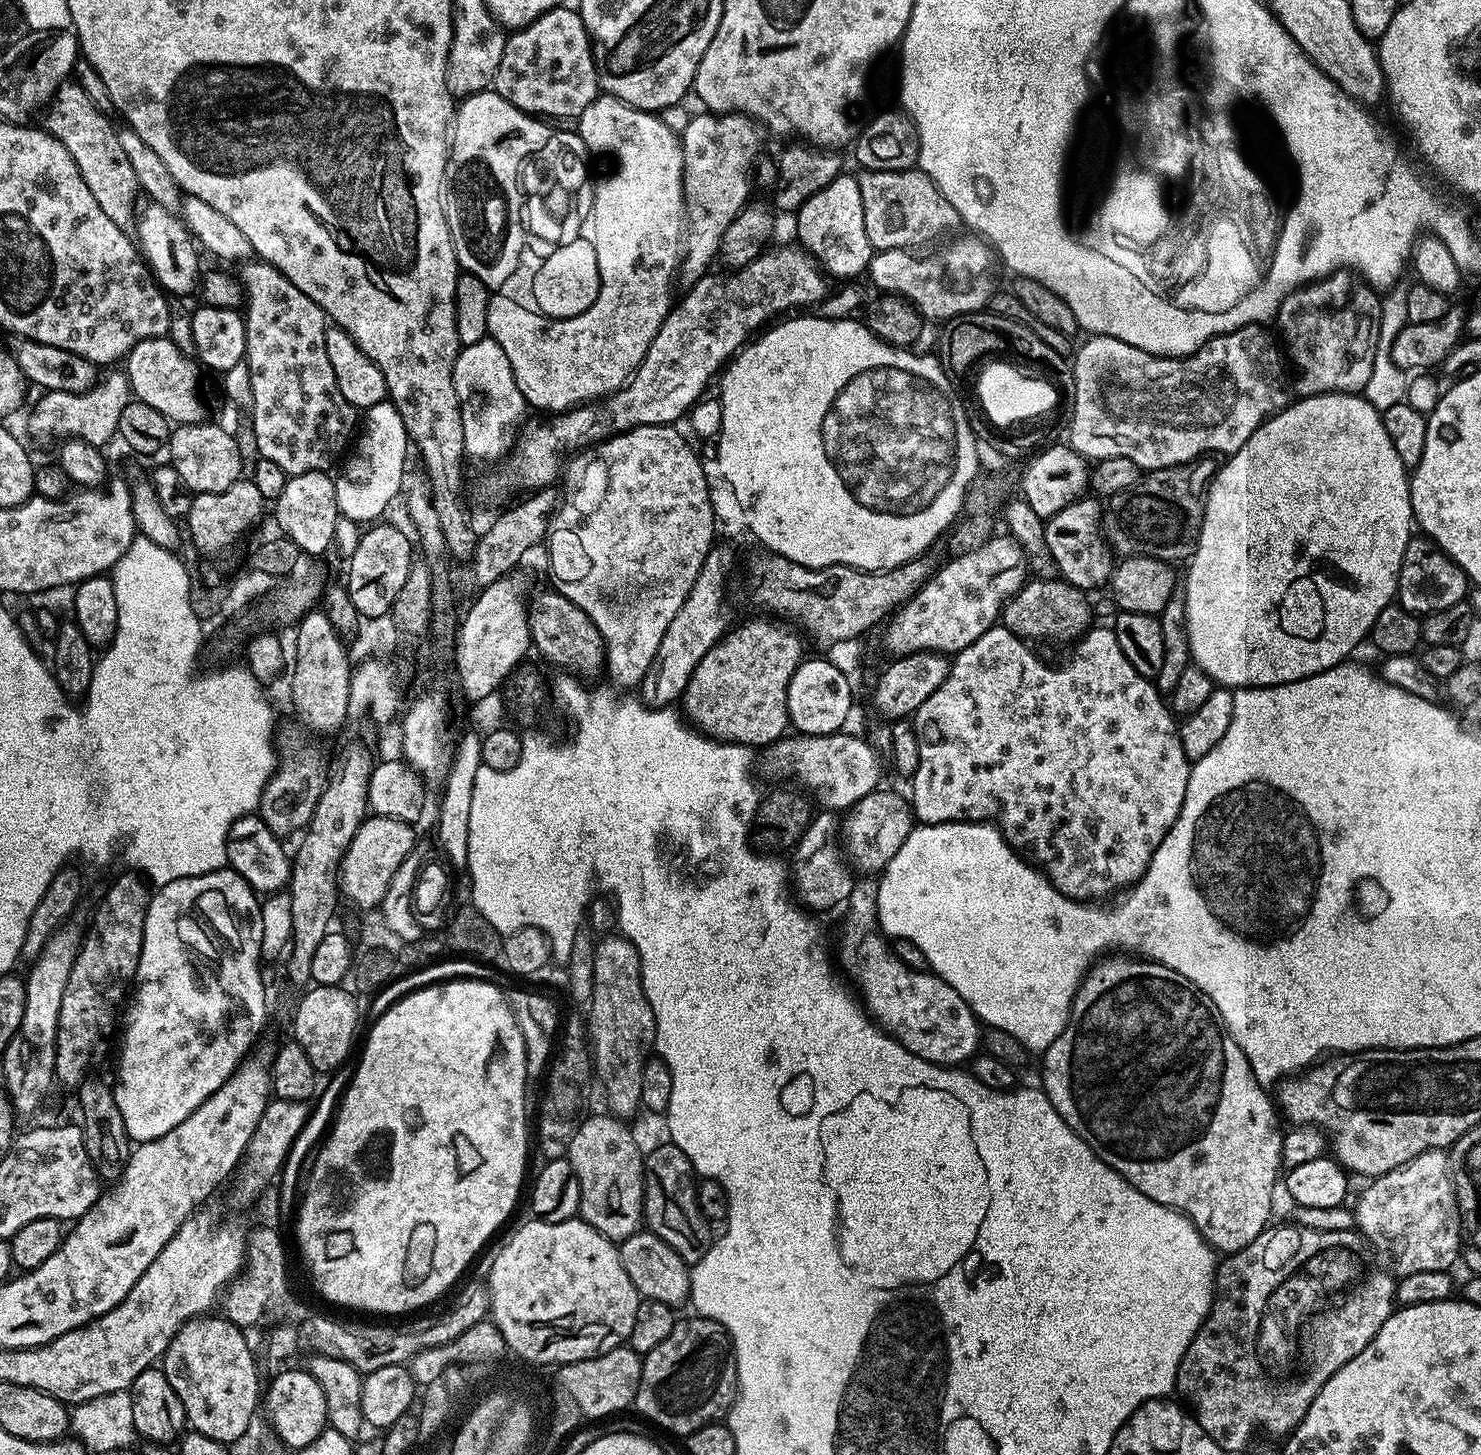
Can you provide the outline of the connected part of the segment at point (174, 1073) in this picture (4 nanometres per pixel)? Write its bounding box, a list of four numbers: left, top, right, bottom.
[114,866,268,1142]

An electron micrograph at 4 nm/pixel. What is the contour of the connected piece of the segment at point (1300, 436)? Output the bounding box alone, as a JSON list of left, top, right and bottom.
[1182,392,1414,690]

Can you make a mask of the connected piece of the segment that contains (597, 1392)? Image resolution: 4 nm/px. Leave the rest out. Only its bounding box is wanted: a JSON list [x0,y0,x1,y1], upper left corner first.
[559,1346,642,1418]

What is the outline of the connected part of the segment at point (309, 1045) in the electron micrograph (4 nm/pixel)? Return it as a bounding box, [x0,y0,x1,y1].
[292,984,360,1073]

